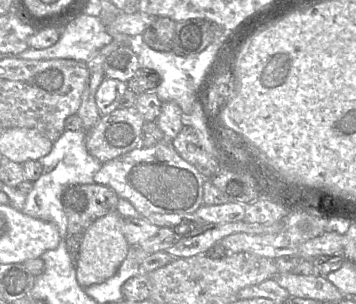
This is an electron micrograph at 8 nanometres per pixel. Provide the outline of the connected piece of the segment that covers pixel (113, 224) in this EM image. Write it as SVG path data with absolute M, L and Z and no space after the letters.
M114 211L95 220L86 230L76 259L76 278L82 288L102 283L118 271L129 249L122 227L123 217Z

